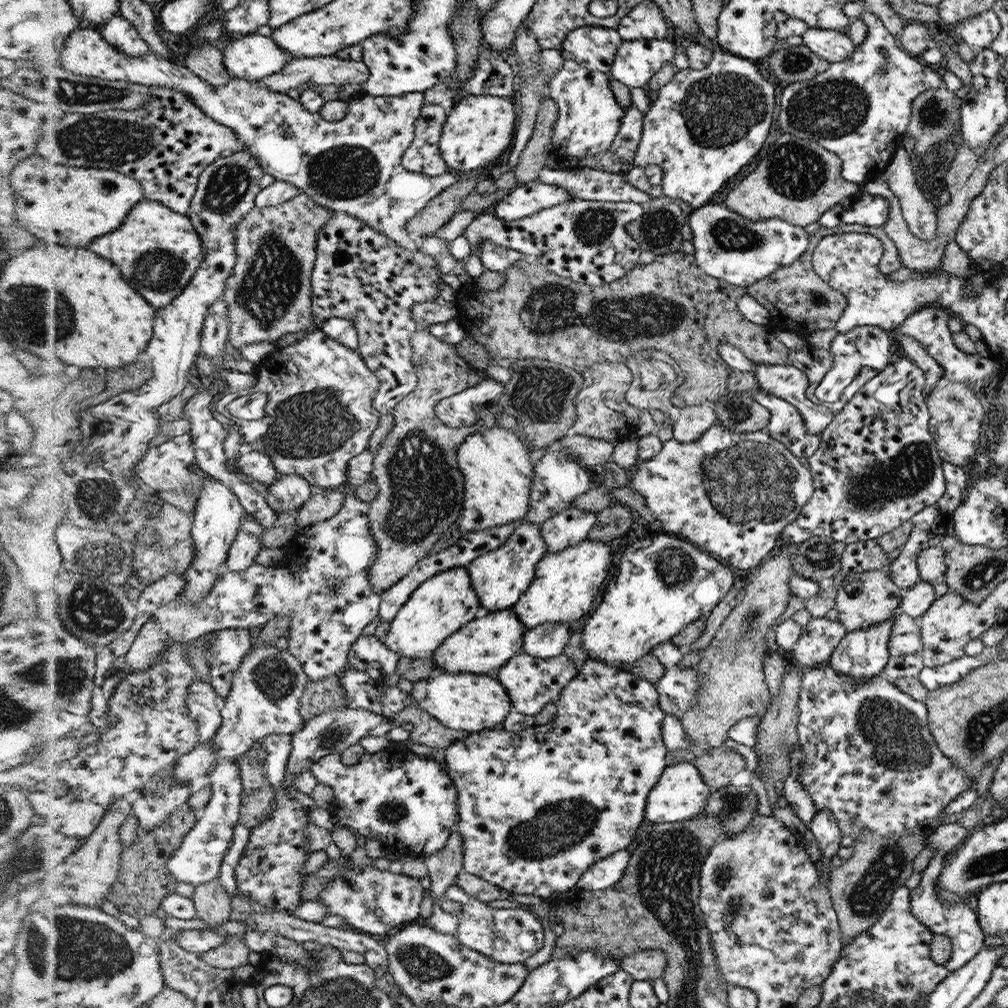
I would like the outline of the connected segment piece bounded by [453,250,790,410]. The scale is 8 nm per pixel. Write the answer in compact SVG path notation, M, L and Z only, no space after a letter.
M682 252L657 255L650 264L634 265L633 270L614 284L592 286L562 278L548 269L523 258L506 270L504 284L496 290L484 290L470 282L455 291L453 304L458 307L460 326L472 335L493 360L509 358L542 359L580 371L596 362L625 363L640 350L660 350L674 356L686 377L674 391L671 401L677 410L686 406L717 403L726 393L730 370L720 355L720 344L736 345L754 363L790 365L789 350L772 333L772 328L752 324L738 311L746 287L736 286L706 274L693 254Z

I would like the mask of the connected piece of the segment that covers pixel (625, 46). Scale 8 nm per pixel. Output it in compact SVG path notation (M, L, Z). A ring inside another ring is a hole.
M645 39L638 41L623 41L618 48L613 66L610 68L609 75L614 77L618 82L628 86L631 90L634 88L644 88L649 82L662 70L664 65L673 63L676 54L676 44L668 42L666 39L650 40Z

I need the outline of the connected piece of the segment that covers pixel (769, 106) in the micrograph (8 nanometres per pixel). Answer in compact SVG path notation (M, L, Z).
M716 52L706 69L690 67L679 70L668 84L654 96L652 108L643 115L643 131L634 156L634 166L644 168L656 165L663 171L661 182L663 195L680 199L692 209L707 205L714 192L718 192L726 180L736 176L764 144L776 106L776 90L764 80L749 59L734 54Z

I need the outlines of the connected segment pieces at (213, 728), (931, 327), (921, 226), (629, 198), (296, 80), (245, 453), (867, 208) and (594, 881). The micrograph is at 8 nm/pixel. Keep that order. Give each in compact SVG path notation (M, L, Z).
M197 679L189 688L189 707L201 730L201 744L211 745L222 728L223 703L213 682Z
M941 307L920 309L914 314L910 315L902 325L896 327L897 333L893 340L901 342L904 335L914 337L925 346L926 352L940 363L944 369L943 377L950 382L969 382L971 387L975 385L978 380L991 381L998 373L1002 372L999 363L994 361L991 357L982 357L978 354L966 354L962 352L953 341L953 334L948 329L948 320L951 318L951 313Z
M901 146L880 177L899 198L904 220L920 240L932 240L937 231L937 203L929 201L916 186L916 174L906 149Z
M588 167L577 168L578 170L555 170L552 168L544 168L539 173L538 180L544 184L560 185L567 191L571 192L574 199L580 200L597 200L606 202L635 202L645 206L651 200L647 192L642 192L634 188L626 181L625 174L612 174L605 172L601 168L592 169Z
M334 55L294 58L284 70L263 78L260 83L282 93L294 89L302 92L311 85L363 84L369 77L368 70L362 61L344 60Z
M250 443L241 444L239 470L245 472L251 480L260 480L264 484L272 485L280 479L281 475L272 457L254 450Z
M859 192L833 206L819 223L829 229L840 224L881 227L889 220L890 212L891 202L886 197Z
M619 850L598 861L582 875L576 887L584 890L601 891L614 886L624 876L630 858L628 850Z

